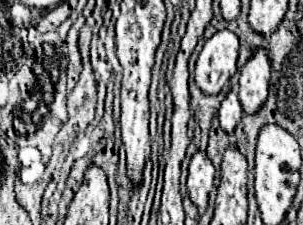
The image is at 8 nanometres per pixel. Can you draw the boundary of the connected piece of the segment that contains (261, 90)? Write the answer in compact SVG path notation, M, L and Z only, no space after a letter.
M257 47L253 55L241 69L239 77L239 101L245 113L255 113L261 109L267 97L271 77L271 61L265 47Z

